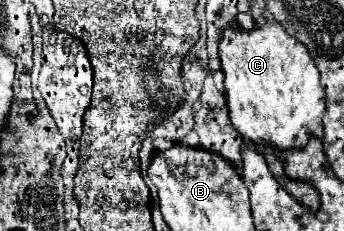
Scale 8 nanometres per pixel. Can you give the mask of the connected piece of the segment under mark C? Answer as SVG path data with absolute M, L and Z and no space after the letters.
M272 21L250 33L244 29L226 29L220 39L220 61L226 75L226 101L232 127L244 139L254 143L256 151L264 155L272 175L280 179L280 185L284 185L286 191L300 201L300 205L310 211L318 211L318 191L306 181L286 177L282 157L276 157L276 151L300 149L310 141L310 137L324 137L322 115L326 95L320 87L318 69L312 57L300 41L292 39L280 23Z

